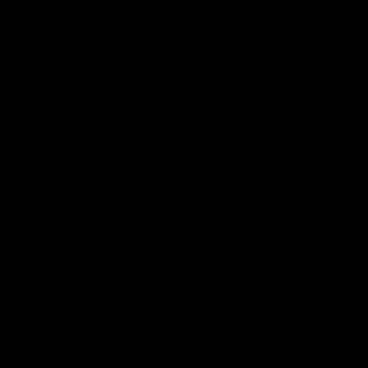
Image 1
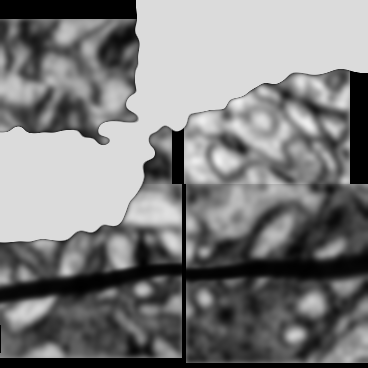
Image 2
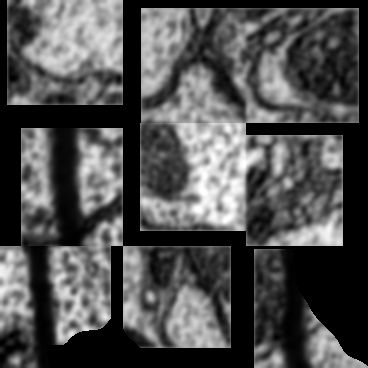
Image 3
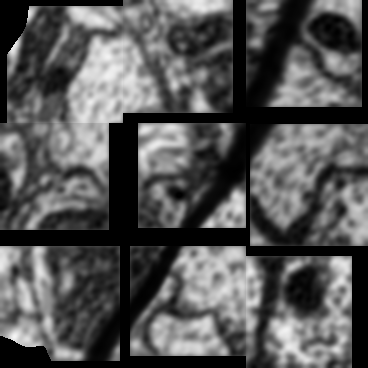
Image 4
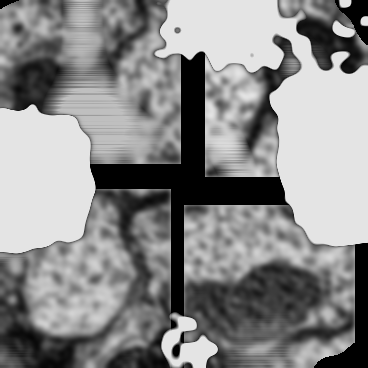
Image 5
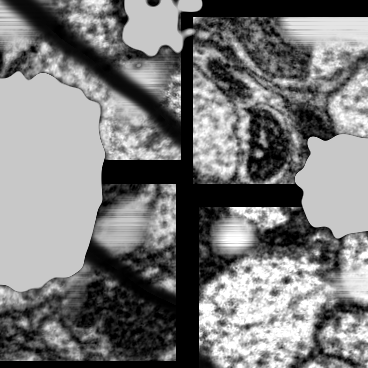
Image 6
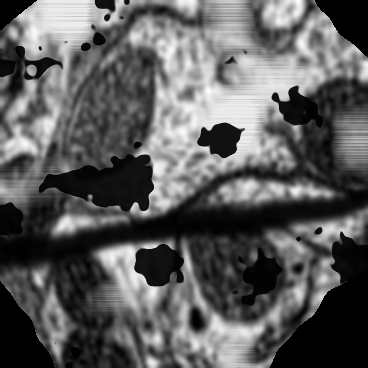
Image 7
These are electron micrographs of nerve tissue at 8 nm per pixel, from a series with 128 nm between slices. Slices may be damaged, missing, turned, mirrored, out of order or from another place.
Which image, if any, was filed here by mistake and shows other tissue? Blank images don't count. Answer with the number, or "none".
2

